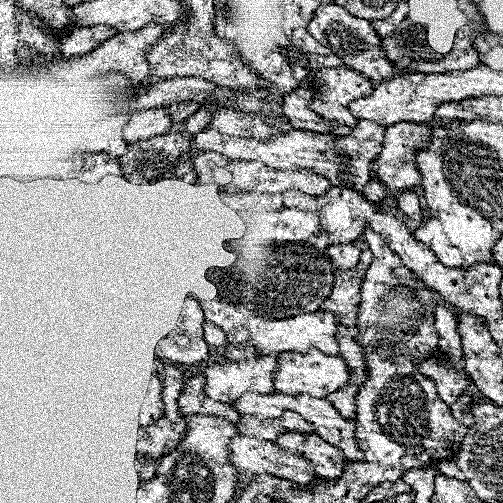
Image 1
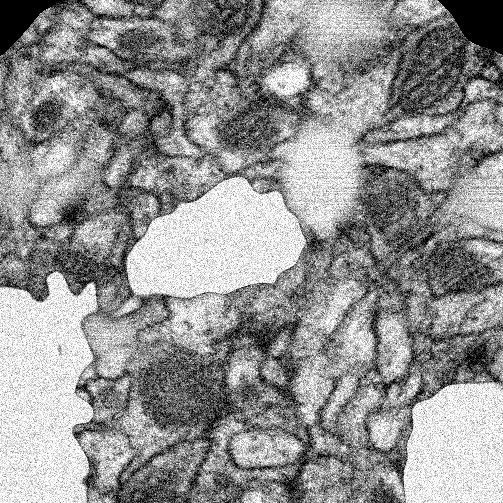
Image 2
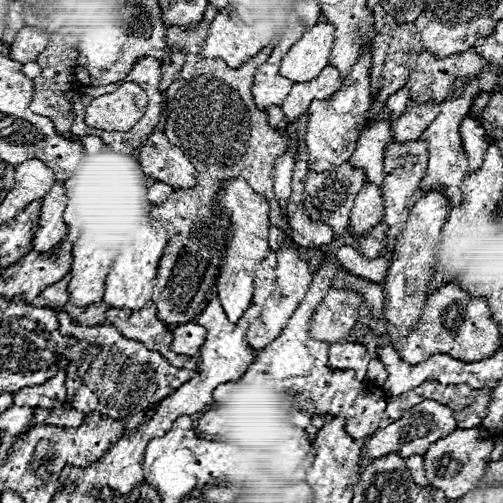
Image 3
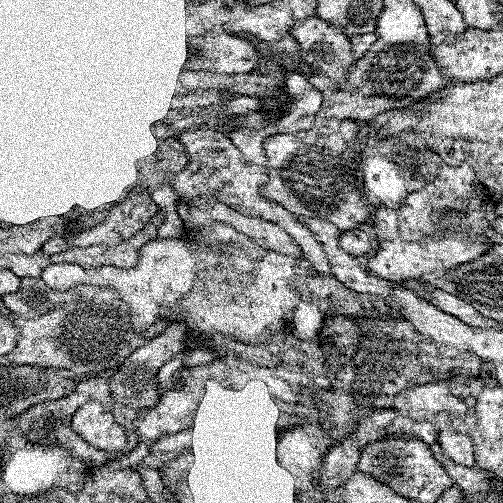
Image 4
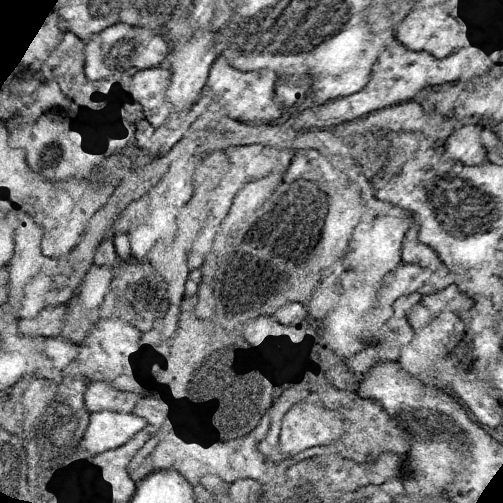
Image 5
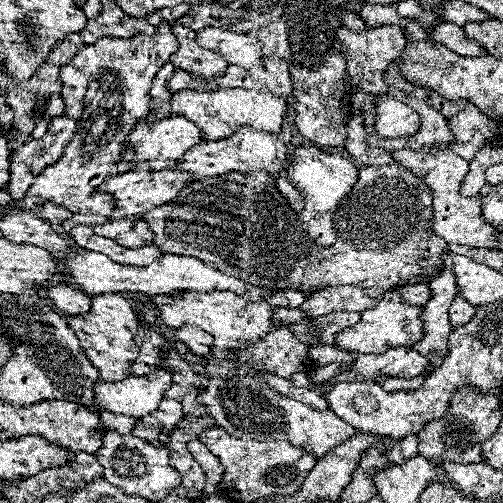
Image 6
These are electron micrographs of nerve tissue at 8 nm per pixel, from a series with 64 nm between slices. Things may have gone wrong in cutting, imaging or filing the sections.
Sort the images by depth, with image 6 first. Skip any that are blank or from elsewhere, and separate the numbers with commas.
6, 5, 1, 3, 2, 4

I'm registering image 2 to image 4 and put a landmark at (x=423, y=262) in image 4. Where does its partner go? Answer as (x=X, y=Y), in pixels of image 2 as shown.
(x=365, y=110)

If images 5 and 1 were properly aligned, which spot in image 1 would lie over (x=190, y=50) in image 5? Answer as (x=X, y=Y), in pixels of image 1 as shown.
(x=403, y=95)

